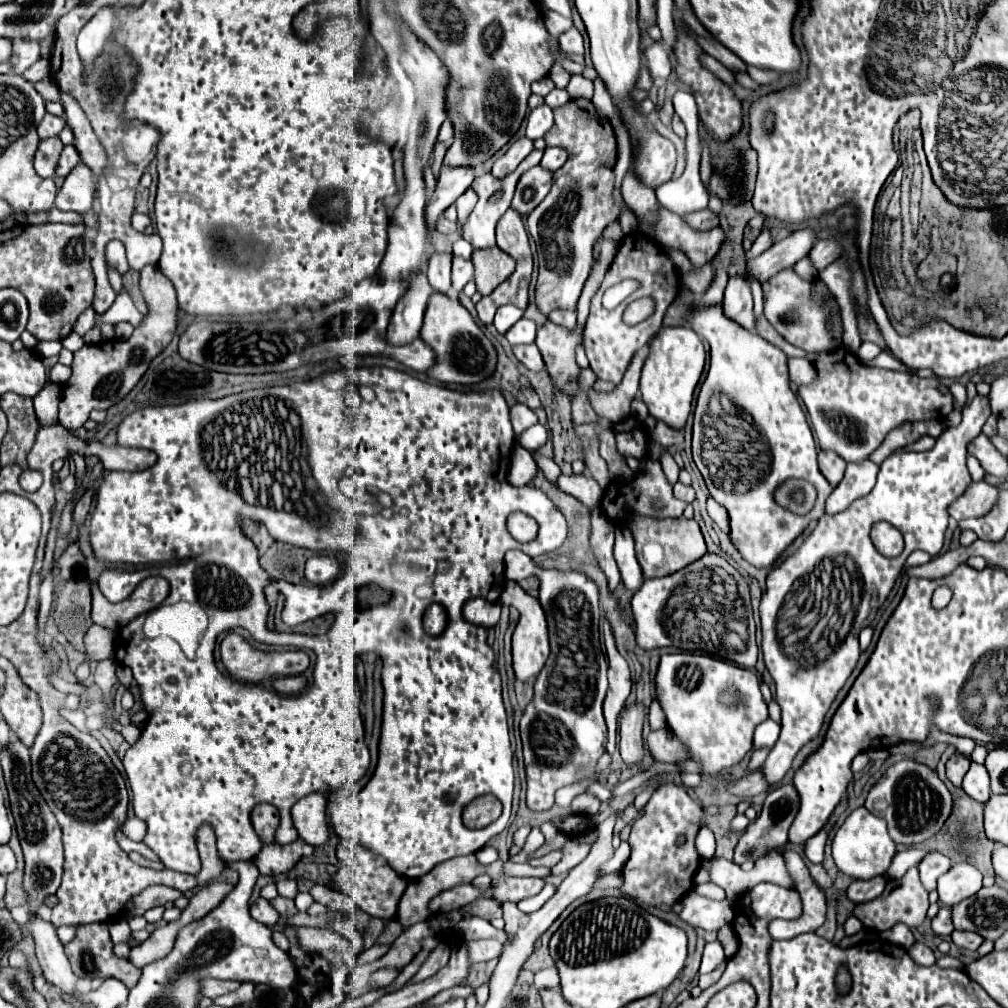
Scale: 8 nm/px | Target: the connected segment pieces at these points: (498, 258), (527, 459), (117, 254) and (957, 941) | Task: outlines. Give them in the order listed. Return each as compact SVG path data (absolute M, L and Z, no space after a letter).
M497 246L475 250L471 260L475 266L475 284L481 294L491 294L515 270L515 260Z
M513 448L507 482L511 486L527 486L535 480L535 474L539 474L539 468L531 454L525 448Z
M111 240L105 248L105 256L107 256L107 262L117 268L121 274L125 274L129 270L129 264L127 264L127 258L125 258L125 246L119 242L119 240Z
M953 930L951 932L951 938L953 938L953 944L957 948L967 948L967 950L977 950L983 942L983 938L975 932L961 932L961 930Z

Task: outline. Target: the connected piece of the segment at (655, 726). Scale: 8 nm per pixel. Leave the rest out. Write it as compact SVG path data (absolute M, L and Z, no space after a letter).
M656 698L653 699L649 707L649 724L652 731L664 728L667 724L665 714Z

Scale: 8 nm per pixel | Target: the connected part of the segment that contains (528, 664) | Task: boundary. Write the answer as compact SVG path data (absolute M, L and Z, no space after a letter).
M509 580L505 584L505 590L502 591L499 602L504 605L513 606L519 610L519 622L517 628L513 632L513 670L515 676L519 680L533 680L541 668L547 662L549 656L549 636L547 636L547 620L545 620L545 612L541 610L541 604L537 598L529 596L517 582Z

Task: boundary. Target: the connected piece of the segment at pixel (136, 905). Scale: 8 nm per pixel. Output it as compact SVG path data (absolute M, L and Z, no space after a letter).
M149 886L147 890L143 890L137 898L133 898L133 902L129 902L129 910L125 916L133 916L133 914L143 914L145 910L153 908L153 906L163 906L167 902L175 902L177 898L181 898L183 894L175 888L169 886Z

